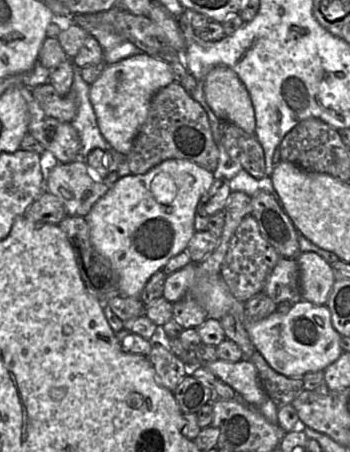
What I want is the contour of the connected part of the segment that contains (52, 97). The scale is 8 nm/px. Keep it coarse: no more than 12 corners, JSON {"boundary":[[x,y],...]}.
{"boundary":[[49,82],[32,93],[47,116],[67,123],[75,119],[73,89],[61,94]]}

